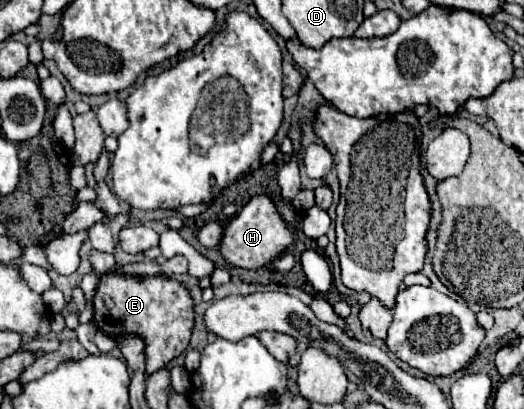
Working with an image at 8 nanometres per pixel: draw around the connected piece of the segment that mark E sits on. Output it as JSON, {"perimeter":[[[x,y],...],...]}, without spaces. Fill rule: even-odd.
{"perimeter":[[[103,274],[99,278],[99,284],[97,284],[95,296],[93,296],[93,324],[97,326],[97,330],[105,332],[107,336],[135,334],[135,336],[143,338],[147,374],[153,374],[153,372],[161,370],[167,362],[177,358],[181,352],[185,352],[185,348],[191,340],[191,330],[195,326],[193,296],[181,282],[167,278],[167,276],[135,278],[131,274]]]}

